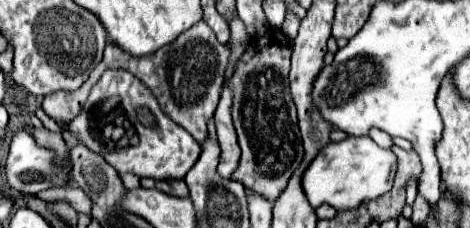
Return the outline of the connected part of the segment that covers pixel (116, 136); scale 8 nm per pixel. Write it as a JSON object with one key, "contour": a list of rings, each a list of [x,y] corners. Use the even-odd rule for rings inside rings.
{"contour":[[[106,71],[92,89],[84,111],[70,121],[68,131],[76,133],[80,143],[102,155],[120,175],[134,173],[152,179],[184,179],[202,151],[200,143],[196,143],[188,131],[178,127],[178,123],[172,123],[172,119],[160,111],[160,105],[148,87],[128,71]],[[122,105],[130,105],[130,109],[124,109]],[[138,107],[148,107],[154,113],[158,121],[156,129],[138,123]]]}

